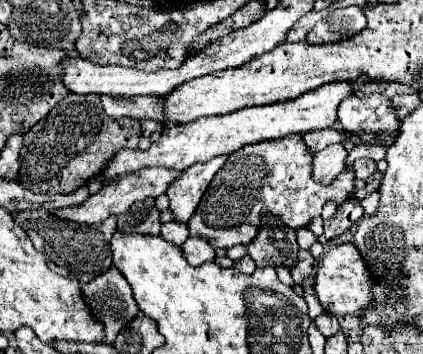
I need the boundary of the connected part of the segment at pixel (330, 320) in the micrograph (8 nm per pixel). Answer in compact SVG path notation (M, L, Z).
M321 314L321 316L317 316L317 318L315 318L315 326L317 326L317 330L319 330L325 338L333 336L335 332L339 332L339 320L337 320L335 316L331 316L331 314Z

